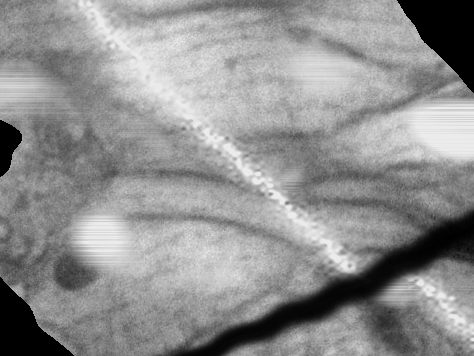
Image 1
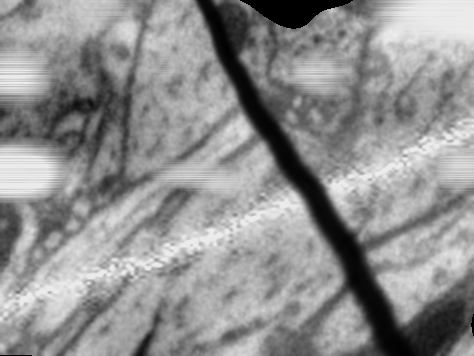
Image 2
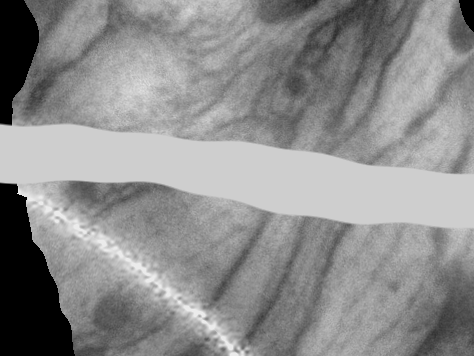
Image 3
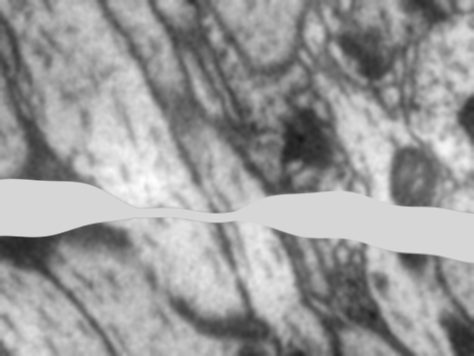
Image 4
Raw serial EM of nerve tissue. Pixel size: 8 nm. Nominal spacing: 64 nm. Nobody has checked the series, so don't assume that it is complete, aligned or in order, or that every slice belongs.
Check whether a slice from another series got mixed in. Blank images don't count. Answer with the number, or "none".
none

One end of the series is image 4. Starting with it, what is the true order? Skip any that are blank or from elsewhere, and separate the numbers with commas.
4, 3, 1, 2

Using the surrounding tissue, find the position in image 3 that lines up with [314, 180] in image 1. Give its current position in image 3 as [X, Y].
[356, 123]

